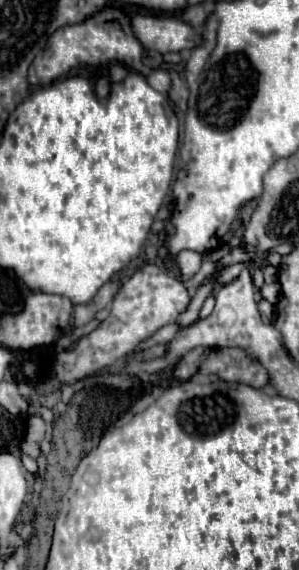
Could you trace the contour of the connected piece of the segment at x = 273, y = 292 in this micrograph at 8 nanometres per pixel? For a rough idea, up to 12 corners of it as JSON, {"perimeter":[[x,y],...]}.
{"perimeter":[[279,283],[263,285],[261,297],[269,303],[279,299]]}

